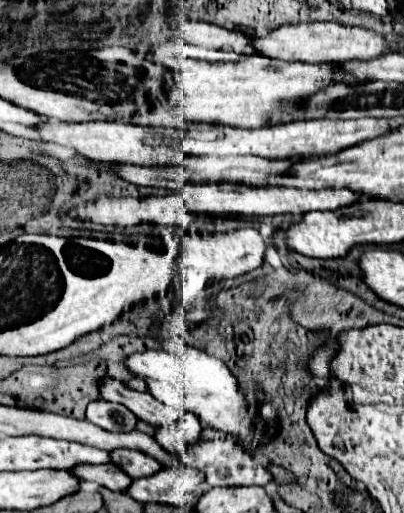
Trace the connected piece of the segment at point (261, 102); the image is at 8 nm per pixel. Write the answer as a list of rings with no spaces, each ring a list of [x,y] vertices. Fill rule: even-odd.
[[[243,57],[239,61],[197,61],[193,59],[191,67],[185,73],[171,73],[171,83],[167,87],[165,99],[161,105],[179,107],[183,119],[193,115],[191,121],[205,121],[205,123],[223,123],[231,127],[243,129],[257,129],[267,125],[267,115],[281,107],[285,99],[297,99],[319,89],[325,89],[333,83],[357,83],[353,77],[345,75],[335,63],[287,63],[269,57]],[[195,97],[195,107],[193,107]]]

